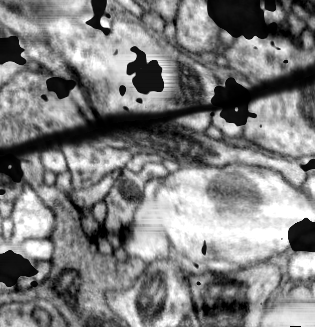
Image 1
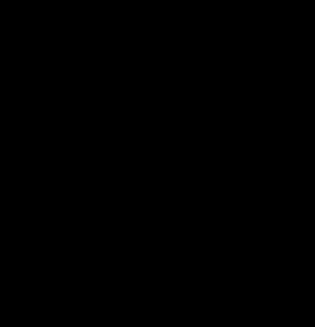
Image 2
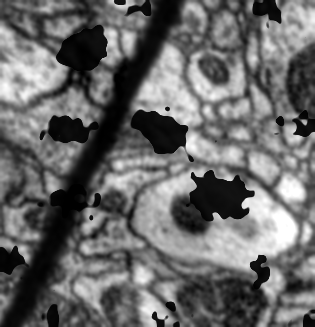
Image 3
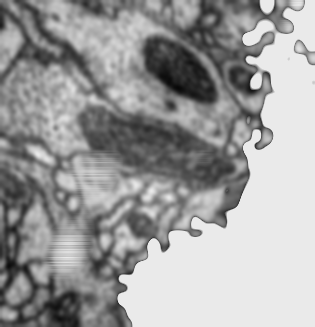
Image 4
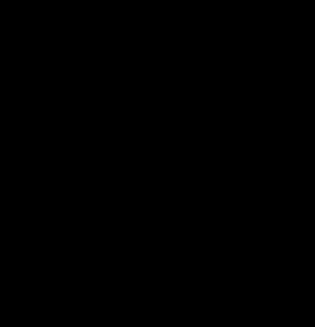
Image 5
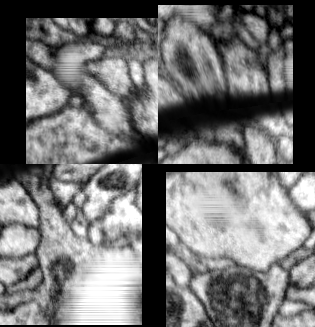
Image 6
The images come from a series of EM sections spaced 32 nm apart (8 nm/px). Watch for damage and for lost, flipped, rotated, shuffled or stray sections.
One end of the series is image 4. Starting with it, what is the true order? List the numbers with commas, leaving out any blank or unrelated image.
4, 1, 6, 3

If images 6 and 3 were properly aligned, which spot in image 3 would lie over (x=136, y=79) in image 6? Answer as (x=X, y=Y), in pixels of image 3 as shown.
(x=126, y=45)

